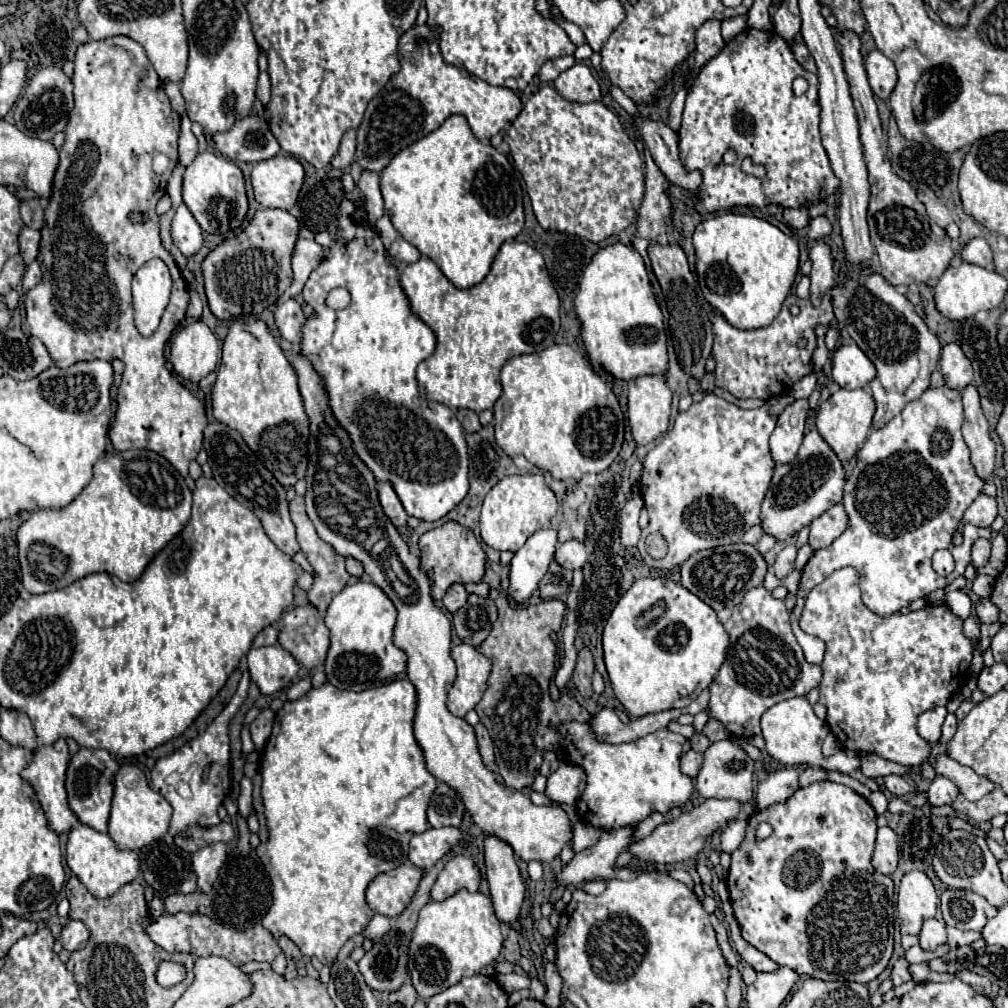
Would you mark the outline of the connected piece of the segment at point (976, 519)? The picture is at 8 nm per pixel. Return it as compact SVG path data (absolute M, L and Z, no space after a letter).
M980 495L964 513L964 523L974 523L978 527L990 527L992 521L996 519L998 511L996 511L996 499L988 497L988 495Z

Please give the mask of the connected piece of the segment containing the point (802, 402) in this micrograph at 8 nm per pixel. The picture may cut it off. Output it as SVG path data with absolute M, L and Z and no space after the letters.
M798 399L792 407L784 409L776 421L776 429L770 437L770 451L776 465L790 463L802 443L804 423L808 413L808 399Z

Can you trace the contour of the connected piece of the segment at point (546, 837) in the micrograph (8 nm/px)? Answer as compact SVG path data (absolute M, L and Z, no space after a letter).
M302 353L292 355L292 367L298 375L304 411L310 419L308 491L304 495L306 511L320 539L338 555L360 561L372 583L378 585L398 609L394 645L406 653L406 673L418 693L414 737L424 751L426 769L460 795L478 829L508 843L520 859L526 863L534 859L540 863L556 859L562 847L572 839L566 813L554 805L536 807L526 793L508 789L500 773L494 773L484 765L478 753L474 727L446 709L446 697L456 679L456 663L450 657L452 625L432 601L430 579L420 567L420 559L410 553L408 543L384 515L378 501L376 479L356 455L348 431L334 419L322 377Z

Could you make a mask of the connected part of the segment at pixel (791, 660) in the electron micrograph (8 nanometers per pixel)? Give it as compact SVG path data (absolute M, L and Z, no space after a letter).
M764 585L750 589L744 601L734 607L732 617L724 625L730 635L726 661L710 685L710 717L724 723L724 727L738 739L762 735L760 717L762 713L790 697L808 695L810 689L818 687L822 669L808 665L800 645L794 639L788 609L782 599L774 599Z

